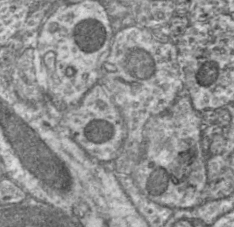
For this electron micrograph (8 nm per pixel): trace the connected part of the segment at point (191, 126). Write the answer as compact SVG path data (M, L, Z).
M186 92L181 93L167 111L147 121L143 151L131 174L147 198L173 210L192 208L206 200L207 155L201 148L202 133L200 114L193 108Z

